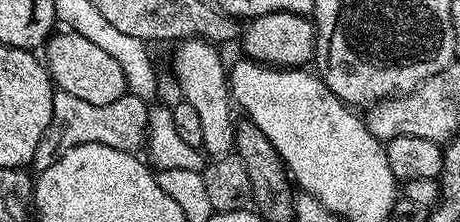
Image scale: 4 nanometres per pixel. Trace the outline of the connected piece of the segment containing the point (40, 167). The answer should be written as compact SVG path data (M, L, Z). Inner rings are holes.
M55 90L52 101L54 121L34 154L32 167L35 167L35 172L46 171L63 151L89 143L108 145L112 149L131 153L137 152L137 147L141 148L147 138L147 112L130 107L130 99L129 94L124 94L112 101L112 105L92 105L88 101L80 101L80 97L72 97L72 93Z

